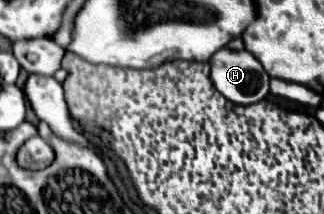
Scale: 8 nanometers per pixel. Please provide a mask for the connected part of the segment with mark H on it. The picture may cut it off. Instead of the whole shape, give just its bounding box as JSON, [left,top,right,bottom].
[208,48,270,104]

